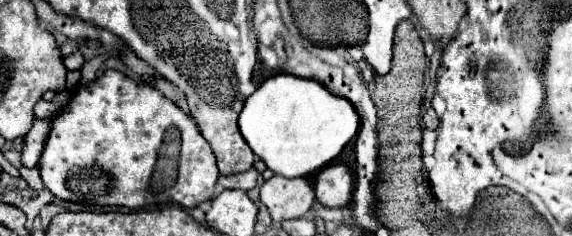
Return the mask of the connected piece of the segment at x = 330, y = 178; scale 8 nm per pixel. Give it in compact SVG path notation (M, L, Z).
M330 165L320 171L316 181L316 199L324 207L348 207L352 201L352 171L346 165Z

